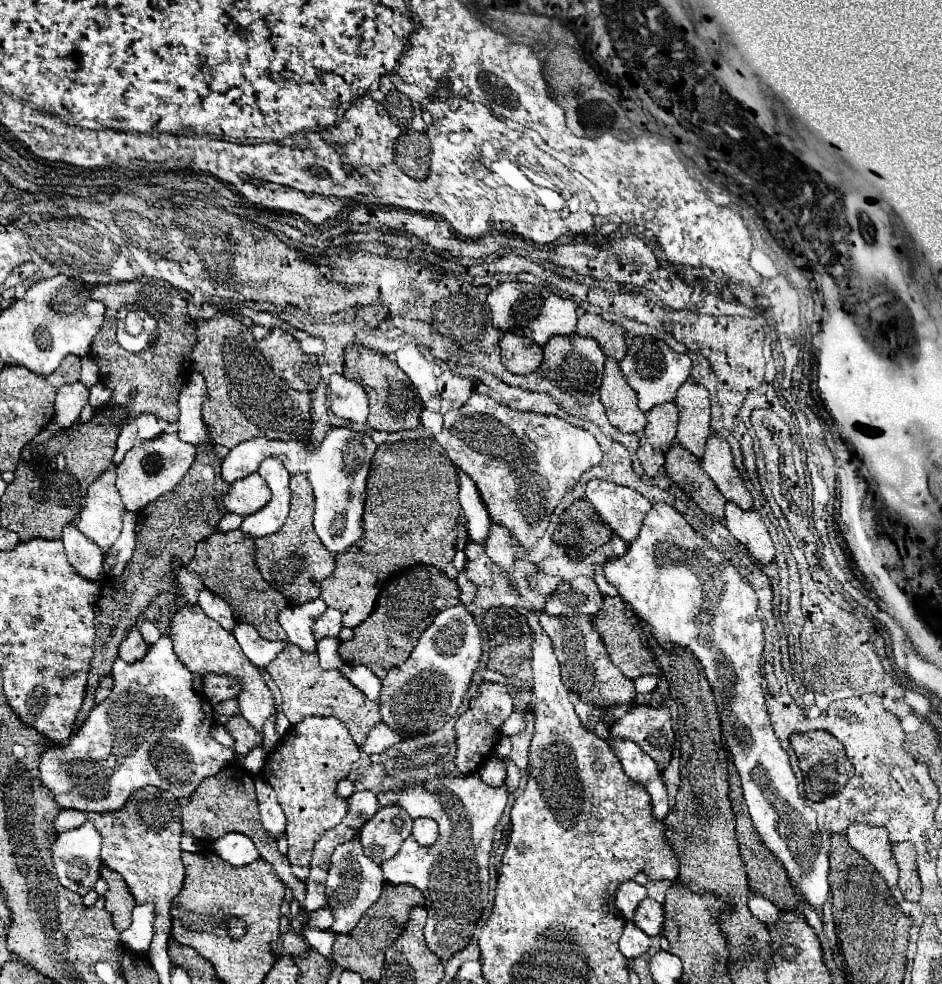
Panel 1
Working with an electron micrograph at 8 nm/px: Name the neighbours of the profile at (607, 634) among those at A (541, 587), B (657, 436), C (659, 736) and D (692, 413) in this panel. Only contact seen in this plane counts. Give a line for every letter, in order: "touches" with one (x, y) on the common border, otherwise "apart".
A: apart
B: apart
C: apart
D: apart

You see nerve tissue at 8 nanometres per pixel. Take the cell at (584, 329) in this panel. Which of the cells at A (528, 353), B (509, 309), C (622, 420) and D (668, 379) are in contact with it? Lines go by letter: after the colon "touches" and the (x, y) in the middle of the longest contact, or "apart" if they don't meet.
A: apart
B: touches (576, 321)
C: touches (614, 359)
D: touches (625, 352)

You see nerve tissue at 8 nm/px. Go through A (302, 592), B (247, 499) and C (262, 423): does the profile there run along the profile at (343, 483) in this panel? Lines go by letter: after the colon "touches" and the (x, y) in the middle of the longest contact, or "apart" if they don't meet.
A: touches (313, 513)
B: touches (243, 477)
C: touches (270, 439)

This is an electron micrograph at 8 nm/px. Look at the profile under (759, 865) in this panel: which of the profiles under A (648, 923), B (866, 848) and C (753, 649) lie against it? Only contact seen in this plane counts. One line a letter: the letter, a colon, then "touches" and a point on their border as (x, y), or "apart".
A: apart
B: apart
C: touches (757, 830)

